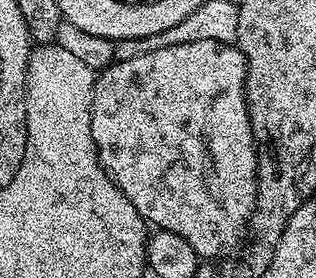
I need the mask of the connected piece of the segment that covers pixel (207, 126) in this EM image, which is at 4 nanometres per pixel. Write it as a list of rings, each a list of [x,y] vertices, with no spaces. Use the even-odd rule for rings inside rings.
[[[216,41],[184,42],[183,45],[165,46],[160,50],[152,50],[148,54],[137,55],[136,58],[128,61],[114,61],[97,73],[94,101],[90,113],[92,114],[92,138],[96,142],[98,161],[102,163],[102,169],[110,175],[113,184],[136,206],[136,210],[146,219],[147,225],[163,232],[180,234],[180,238],[184,238],[184,242],[188,242],[188,246],[192,246],[192,250],[200,258],[225,257],[227,253],[237,249],[243,243],[256,202],[258,148],[254,145],[252,122],[246,105],[246,59],[238,47]]]

